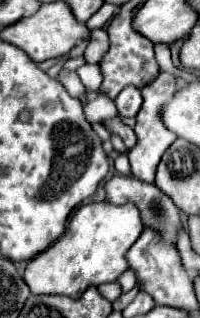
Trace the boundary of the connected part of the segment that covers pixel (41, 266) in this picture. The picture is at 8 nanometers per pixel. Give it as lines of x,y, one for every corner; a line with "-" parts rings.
83,204
71,216
65,234
59,240
55,240
47,250
29,260
23,280
35,296
47,294
79,298
89,286
99,286
101,282
115,282
127,270
125,252
141,232
143,224
133,204

